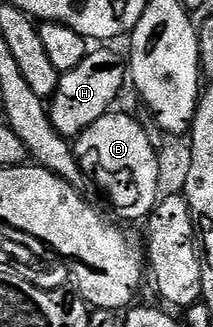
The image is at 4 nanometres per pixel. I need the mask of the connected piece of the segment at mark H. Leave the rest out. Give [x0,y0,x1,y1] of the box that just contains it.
[50,49,130,137]

